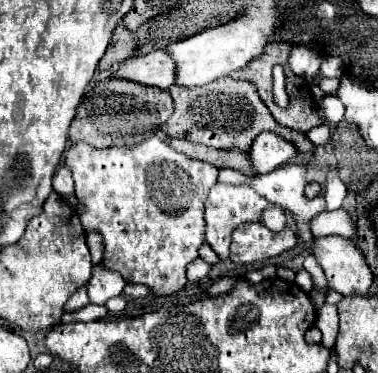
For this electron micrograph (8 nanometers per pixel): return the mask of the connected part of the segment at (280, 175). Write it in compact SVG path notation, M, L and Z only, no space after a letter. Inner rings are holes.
M287 164L283 168L277 168L275 172L269 172L269 174L257 174L257 176L243 176L241 172L235 172L235 170L227 170L227 168L221 168L219 170L219 176L217 176L217 182L225 182L225 184L251 184L259 194L267 196L269 202L281 206L283 210L289 210L295 220L297 220L297 228L299 228L299 240L305 242L305 244L311 244L313 240L313 234L309 230L309 220L323 212L325 210L325 200L323 198L313 198L313 200L307 200L303 198L303 192L301 188L305 188L305 166L303 164Z

